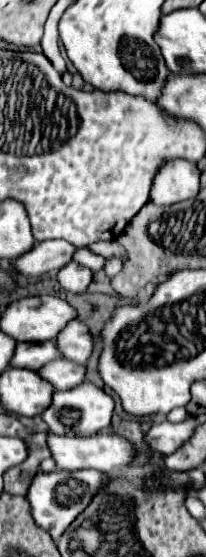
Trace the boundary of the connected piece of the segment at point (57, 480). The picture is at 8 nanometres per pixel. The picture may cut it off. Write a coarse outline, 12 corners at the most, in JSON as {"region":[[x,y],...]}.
{"region":[[38,471],[26,491],[32,519],[56,541],[104,475]]}

